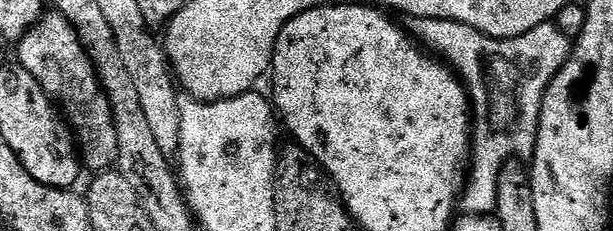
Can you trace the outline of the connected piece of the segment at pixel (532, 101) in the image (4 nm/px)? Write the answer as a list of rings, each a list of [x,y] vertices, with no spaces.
[[[432,18],[410,19],[409,30],[416,42],[422,44],[430,53],[438,56],[455,71],[466,89],[469,105],[473,111],[473,137],[469,155],[469,173],[466,175],[465,185],[462,187],[461,197],[457,203],[458,209],[462,211],[463,214],[491,214],[495,209],[495,201],[497,200],[497,180],[499,179],[499,173],[503,165],[512,161],[516,156],[523,156],[519,154],[530,155],[535,149],[535,140],[539,136],[539,117],[541,116],[541,108],[543,107],[543,97],[551,81],[559,74],[559,69],[562,68],[565,63],[567,63],[568,58],[571,57],[571,51],[573,49],[572,39],[566,38],[566,36],[560,32],[558,25],[556,25],[554,21],[541,24],[537,28],[533,28],[529,32],[525,32],[516,38],[490,38],[481,32],[477,32],[477,28],[469,28],[469,24],[461,24],[453,20],[433,20]]]

